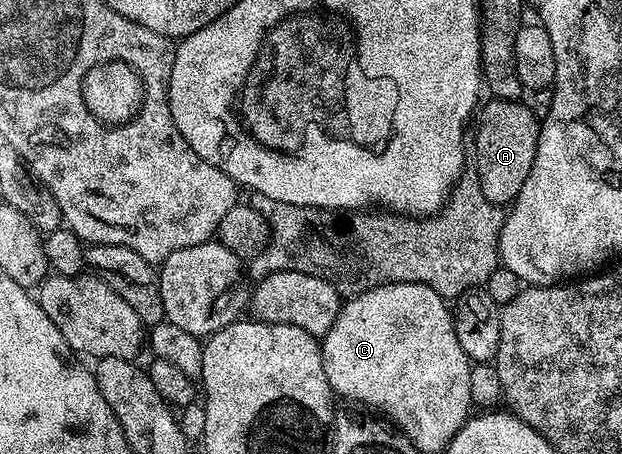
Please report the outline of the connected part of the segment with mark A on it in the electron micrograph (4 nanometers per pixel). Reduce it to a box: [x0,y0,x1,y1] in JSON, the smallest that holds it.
[474,99,540,206]

